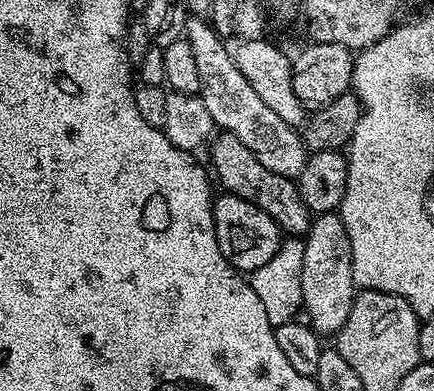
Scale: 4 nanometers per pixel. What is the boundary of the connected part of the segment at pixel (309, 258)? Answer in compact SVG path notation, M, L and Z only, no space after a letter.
M341 213L317 215L311 221L310 229L306 231L304 241L304 268L300 272L302 308L308 310L311 317L310 327L319 336L334 336L344 320L348 320L348 312L352 312L356 293L352 276L352 244L348 240Z

